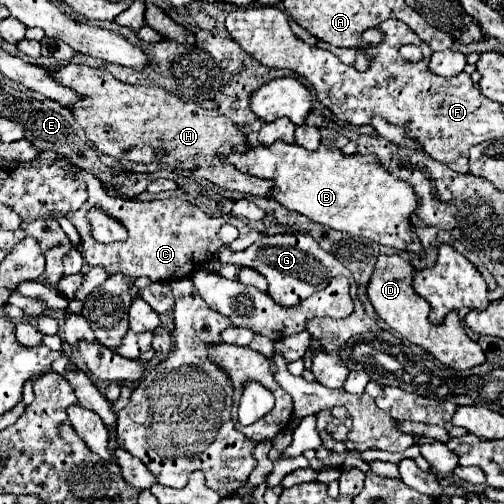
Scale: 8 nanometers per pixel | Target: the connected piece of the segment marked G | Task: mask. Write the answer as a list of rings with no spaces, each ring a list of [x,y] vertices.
[[[278,234],[278,236],[262,236],[262,240],[254,242],[242,252],[234,252],[228,244],[224,244],[216,256],[226,262],[226,264],[236,264],[236,266],[246,266],[258,270],[266,280],[268,280],[268,290],[270,296],[280,304],[280,306],[296,306],[304,298],[312,296],[314,292],[322,290],[322,282],[330,282],[332,276],[348,276],[350,272],[326,250],[318,246],[318,242],[308,236],[308,234]]]

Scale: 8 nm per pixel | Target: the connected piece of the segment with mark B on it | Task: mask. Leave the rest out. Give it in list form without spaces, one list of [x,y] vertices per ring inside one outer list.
[[[278,142],[250,148],[250,152],[244,154],[234,152],[234,156],[228,156],[224,162],[230,162],[240,172],[274,180],[274,200],[322,226],[366,236],[396,250],[408,250],[418,256],[424,254],[418,236],[412,232],[412,214],[418,206],[412,186],[392,176],[372,154],[346,156],[336,146],[320,146],[310,152],[298,144]]]

